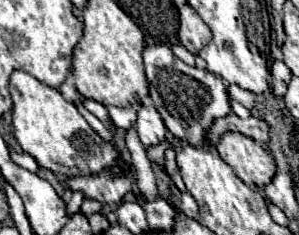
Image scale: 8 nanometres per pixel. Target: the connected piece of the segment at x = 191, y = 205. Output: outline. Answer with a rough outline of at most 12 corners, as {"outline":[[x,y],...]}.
{"outline":[[188,192],[180,198],[180,212],[198,218],[198,204]]}

